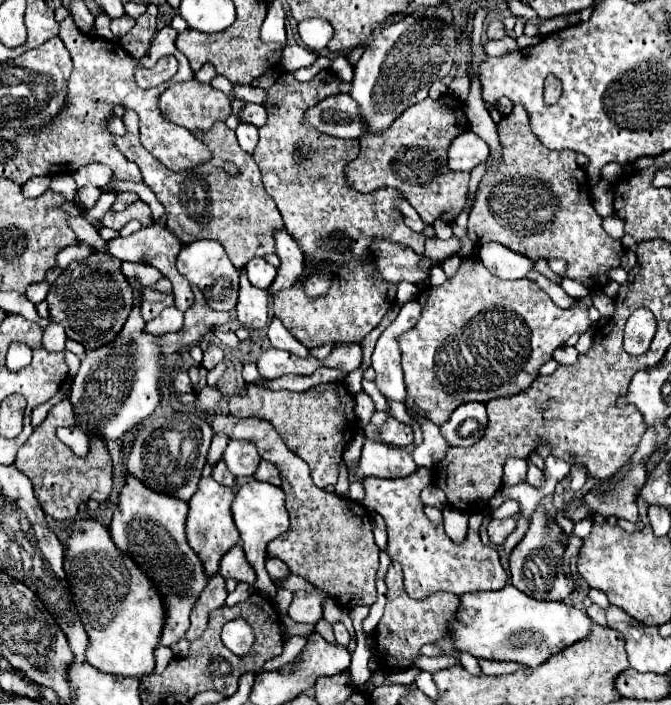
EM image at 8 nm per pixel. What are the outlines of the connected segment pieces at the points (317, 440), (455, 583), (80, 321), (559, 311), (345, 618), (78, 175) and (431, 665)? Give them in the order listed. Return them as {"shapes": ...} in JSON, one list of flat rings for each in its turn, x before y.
{"shapes":[[[343,382,339,384,321,384,319,388,309,388,307,392,289,392,289,390,267,390,251,384,247,396,233,396,229,402,229,414,235,418,263,418,271,422,277,434,285,440,287,448,303,458,311,468,311,478,319,488,337,482,341,454,347,442,359,430,355,420,355,396,347,390]],[[419,468,411,476,383,480,383,478,365,478,365,498,363,506,371,512,377,512,387,522,389,546,387,552,391,560,399,562,403,568,405,592,423,600,433,592,451,592,455,596,463,596,467,592,479,590,501,590,507,584,507,574,499,562,497,550,485,546,479,538,479,526,483,522,483,514,473,514,469,520,467,540,455,544,443,530,441,524,431,524,423,512,423,504,419,500,421,490,431,482,431,470]],[[95,254,81,264,71,264,53,282,53,288,47,294,47,304,51,320,59,322,71,340,95,350,115,340,135,302,133,288,121,274,121,260,107,254]],[[477,256,461,258,459,272,439,288,425,288,417,302,423,304,423,314,415,328,399,336,401,366,405,374,409,416,415,414,443,426,451,412,465,402,489,402,499,396,515,396,531,386,539,376,541,364,551,360,553,352,569,340,573,332,585,332,591,326,587,306,575,300,571,308,559,308,537,282,529,280,499,280]],[[325,598,323,600,323,620,327,620,329,624,343,622,347,626,347,630,351,632,351,636,355,636,355,630,353,630,351,618,349,618,349,612,345,612,339,604,335,604,333,598]],[[89,164,89,166,75,170,71,176,75,178,79,188,83,188,83,186,101,188,103,184,107,184,111,180,111,168,107,168,105,164]],[[417,656,415,660,411,660,409,668,419,668,419,670,425,670,425,672,437,672,437,670,443,670,447,666,453,666,453,664,459,664,459,660,453,660,453,658,447,658,447,656,437,656,437,658,425,658,425,656]]]}

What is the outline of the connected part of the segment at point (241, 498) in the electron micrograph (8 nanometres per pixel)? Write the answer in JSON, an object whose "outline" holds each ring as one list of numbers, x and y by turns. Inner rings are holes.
{"outline":[[257,480,247,482,235,494,233,520,235,520,237,530,241,534,241,548,245,552,245,558,257,574,257,580,253,584,255,590,261,592,263,596,267,596,269,600,273,600,275,592,277,592,277,586,273,584,273,580,269,578,269,574,265,570,265,548,271,540,275,540,277,536,281,536,289,528,289,512,285,508,285,492,279,486,271,486,267,482,257,482]]}

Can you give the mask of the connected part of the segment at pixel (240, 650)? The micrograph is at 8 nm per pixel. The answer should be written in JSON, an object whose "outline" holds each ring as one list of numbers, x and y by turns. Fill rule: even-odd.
{"outline":[[241,618,227,622,223,628,223,644,237,656,245,656,253,646,253,632,249,624]]}

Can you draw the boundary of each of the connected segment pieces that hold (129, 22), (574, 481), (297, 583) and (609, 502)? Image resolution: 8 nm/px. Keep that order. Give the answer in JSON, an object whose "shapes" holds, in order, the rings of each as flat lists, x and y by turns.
{"shapes":[[[127,14,121,16,121,18,113,18,111,24,109,24,111,32,117,34,117,36,125,36,133,26,135,26,135,20,131,16,127,16]],[[573,464,571,468,571,490,581,490,585,486,585,476,587,476,587,470,585,466,581,464]],[[291,574,291,576,285,580,285,584,281,584,279,588,287,588,287,590,291,590,291,592,297,592,297,590,313,592,313,590,315,590,315,586,311,586,307,580,303,580,303,578,295,576,295,574]],[[645,462,635,464,629,474,613,486,611,492,603,494,597,490,589,490,585,494,587,504,603,516,617,516,617,518,625,518,629,522,637,522,637,496,639,496,639,488,643,488,647,480,647,472,645,472]]]}

